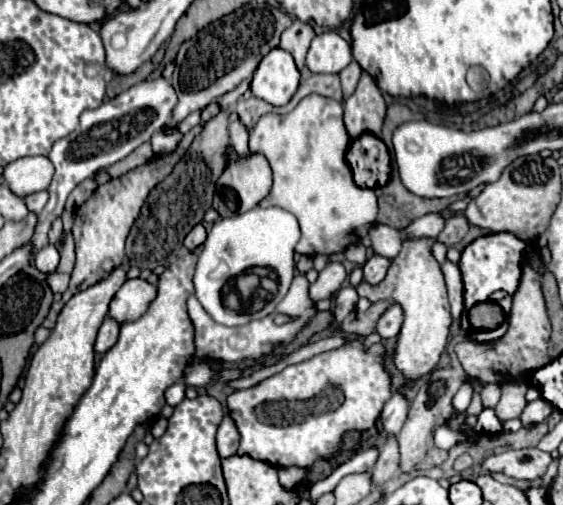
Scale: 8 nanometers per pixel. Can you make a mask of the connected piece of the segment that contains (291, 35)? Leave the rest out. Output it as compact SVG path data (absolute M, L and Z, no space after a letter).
M295 19L293 25L289 29L285 29L283 35L281 35L279 47L293 55L299 71L305 67L305 55L307 55L307 49L309 49L309 43L311 43L313 35L315 35L313 29L299 19Z

